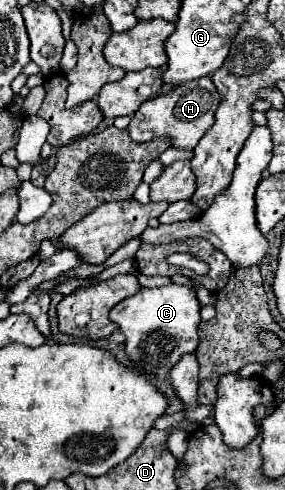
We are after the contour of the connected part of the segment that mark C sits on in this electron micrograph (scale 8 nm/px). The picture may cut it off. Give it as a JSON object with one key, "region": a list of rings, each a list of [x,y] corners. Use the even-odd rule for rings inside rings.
{"region":[[[161,286],[161,288],[141,288],[135,296],[119,302],[109,318],[125,334],[125,354],[135,364],[135,368],[145,376],[165,378],[177,360],[197,348],[197,326],[201,322],[199,302],[191,288],[187,286]]]}

